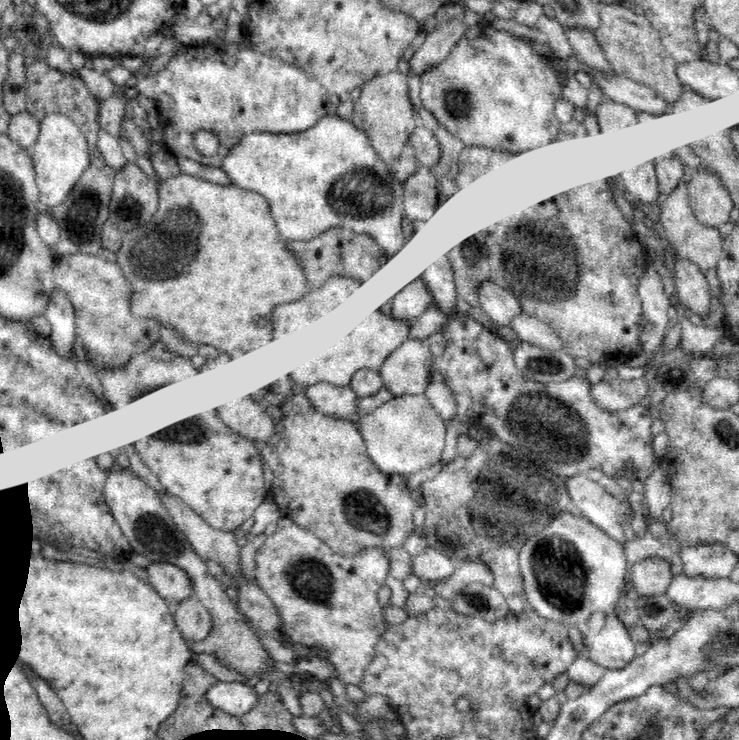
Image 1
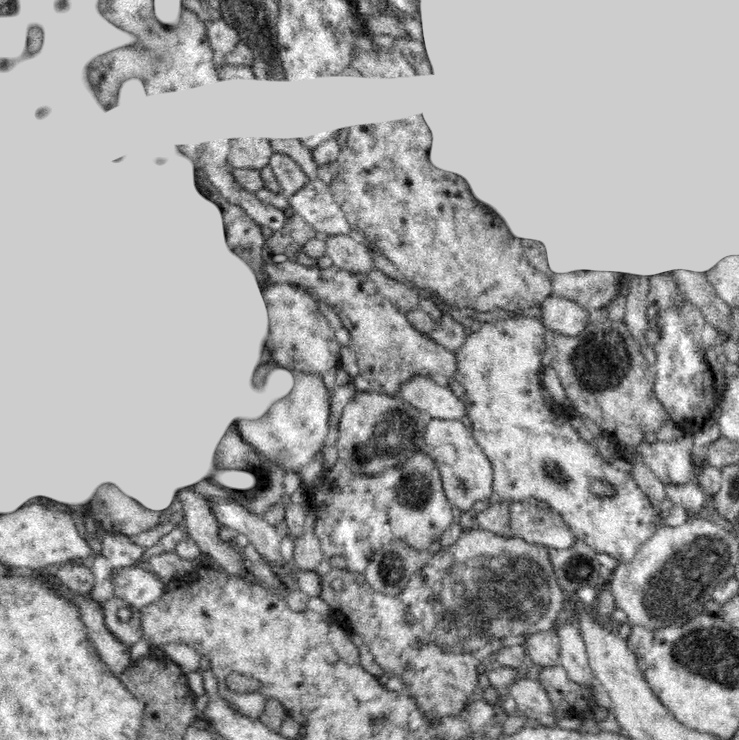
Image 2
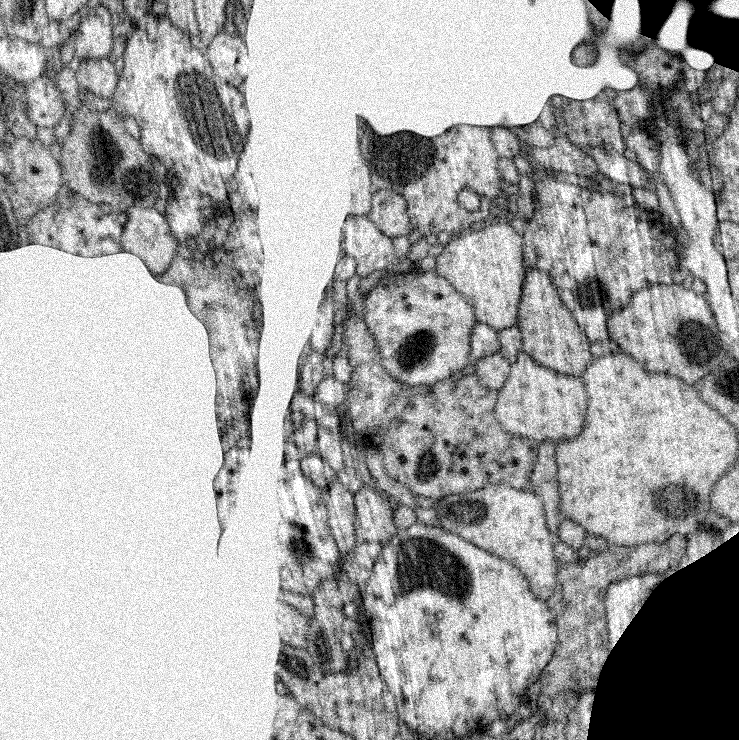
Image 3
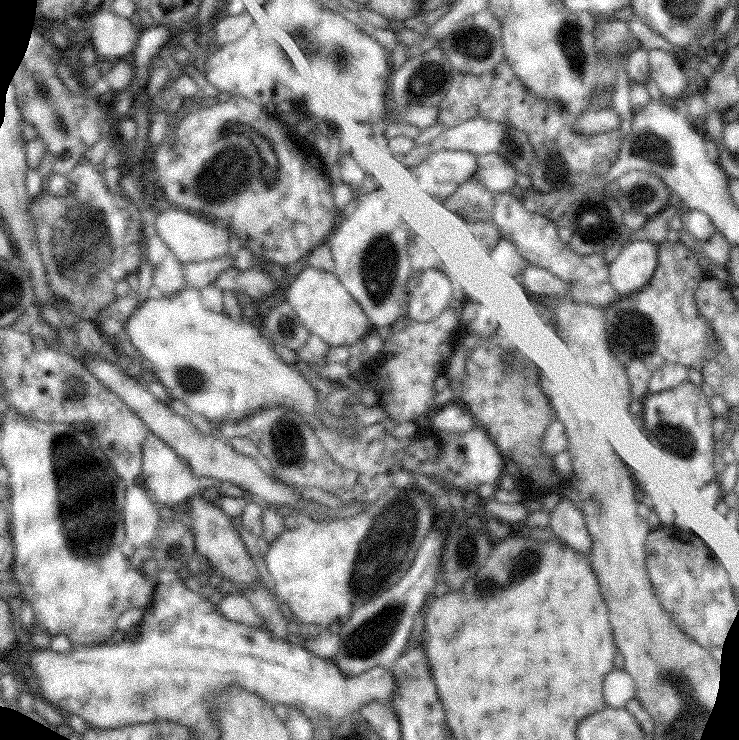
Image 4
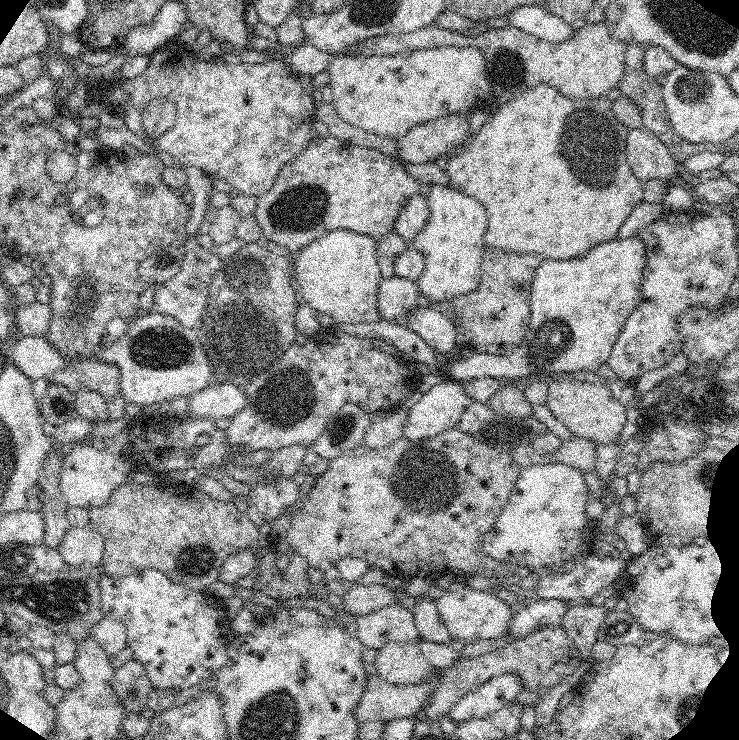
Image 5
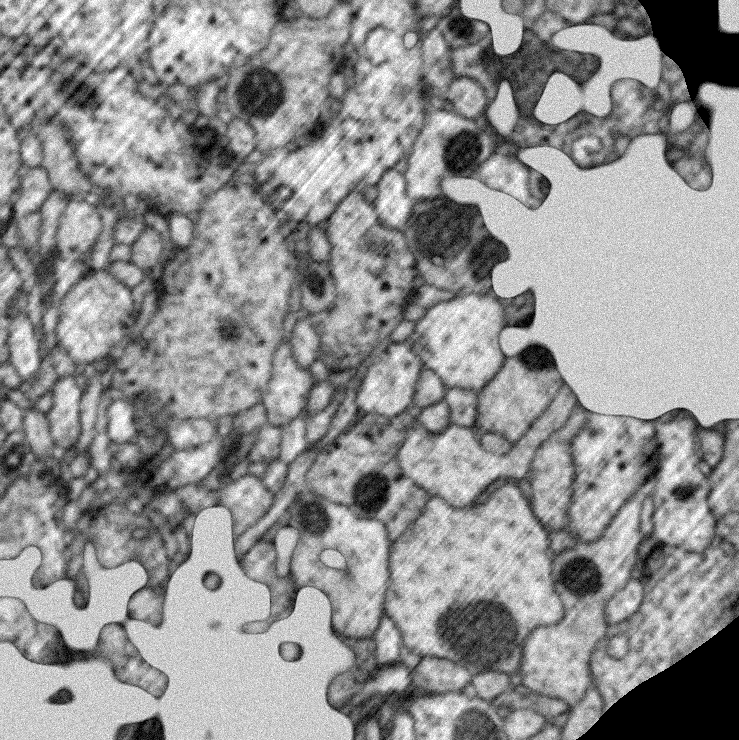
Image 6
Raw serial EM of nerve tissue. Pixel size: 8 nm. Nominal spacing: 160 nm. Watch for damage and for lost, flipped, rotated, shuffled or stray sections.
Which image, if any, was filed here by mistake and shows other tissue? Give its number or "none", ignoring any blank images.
4

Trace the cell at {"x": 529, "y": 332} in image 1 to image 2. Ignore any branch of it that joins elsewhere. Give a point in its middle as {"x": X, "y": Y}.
{"x": 348, "y": 253}

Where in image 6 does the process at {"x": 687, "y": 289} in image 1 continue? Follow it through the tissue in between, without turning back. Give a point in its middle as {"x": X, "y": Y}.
{"x": 147, "y": 250}

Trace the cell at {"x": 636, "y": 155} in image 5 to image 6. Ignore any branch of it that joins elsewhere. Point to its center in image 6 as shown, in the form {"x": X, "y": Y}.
{"x": 438, "y": 675}

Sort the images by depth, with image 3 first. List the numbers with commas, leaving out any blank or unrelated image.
3, 2, 6, 5, 1

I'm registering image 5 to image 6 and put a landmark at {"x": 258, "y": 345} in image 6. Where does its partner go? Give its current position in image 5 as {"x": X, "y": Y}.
{"x": 433, "y": 448}

